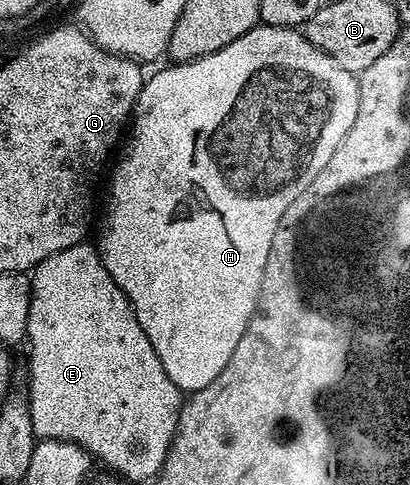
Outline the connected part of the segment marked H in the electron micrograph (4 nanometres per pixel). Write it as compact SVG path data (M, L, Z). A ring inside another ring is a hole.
M258 23L257 27L247 30L243 38L235 38L235 42L211 54L200 56L197 60L173 62L168 66L170 68L146 79L137 105L133 108L131 127L124 141L125 149L123 144L121 157L109 180L109 201L105 204L105 217L101 220L99 251L103 266L107 266L107 274L115 278L115 286L119 286L119 290L123 290L129 299L135 318L139 318L139 326L143 326L143 334L147 334L147 342L155 346L155 354L159 354L159 362L163 362L167 378L171 378L171 382L175 382L182 393L192 394L201 392L211 382L215 382L223 366L227 366L231 354L235 354L239 338L243 338L257 311L263 270L267 266L267 254L271 254L271 238L275 238L275 226L279 226L283 210L287 210L287 206L291 206L291 202L295 202L295 198L299 198L299 194L311 186L315 174L319 174L319 170L323 170L327 162L333 160L343 138L349 136L351 125L356 121L355 114L359 110L359 98L363 93L357 85L358 77L339 66L335 58L323 54L323 50L316 48L306 38L304 31L270 24Z

